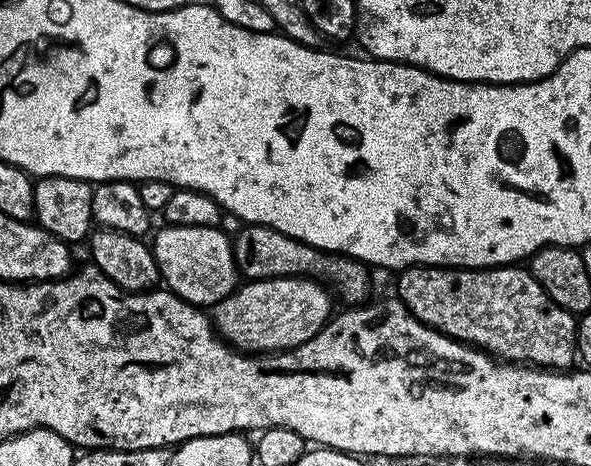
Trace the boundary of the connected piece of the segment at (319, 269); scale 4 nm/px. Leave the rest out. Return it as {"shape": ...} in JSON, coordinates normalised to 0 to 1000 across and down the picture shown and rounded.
{"shape":[[[418,481],[404,491],[403,509],[398,504],[393,515],[396,560],[418,603],[514,592],[521,601],[543,605],[570,642],[574,635],[580,644],[580,655],[621,650],[628,577],[611,558],[577,545],[553,545],[547,532],[516,524],[487,502],[474,502],[474,494],[460,494],[445,481]]]}

